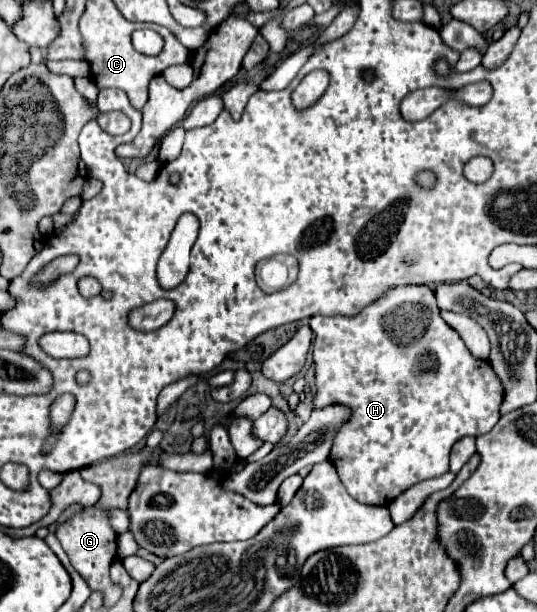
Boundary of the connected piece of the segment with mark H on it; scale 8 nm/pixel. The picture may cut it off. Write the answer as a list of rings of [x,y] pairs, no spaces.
[[[396,285],[396,287],[390,287],[382,297],[378,297],[370,305],[366,305],[358,315],[352,315],[352,317],[346,317],[346,315],[334,315],[334,317],[314,315],[310,319],[310,327],[314,331],[314,349],[312,349],[312,353],[314,353],[314,365],[316,365],[314,407],[326,407],[326,405],[332,405],[332,403],[344,403],[344,405],[352,407],[352,419],[338,431],[338,435],[334,439],[330,461],[336,465],[338,475],[340,475],[344,487],[348,489],[348,493],[360,503],[388,505],[392,499],[396,499],[402,491],[406,491],[414,483],[444,475],[448,471],[448,455],[450,455],[452,445],[458,439],[466,437],[466,435],[484,435],[484,433],[488,433],[500,419],[500,415],[498,415],[498,409],[500,409],[500,403],[502,403],[500,381],[496,379],[492,367],[486,361],[474,359],[470,355],[470,351],[466,349],[466,345],[462,343],[460,335],[456,335],[456,331],[452,331],[452,327],[448,327],[448,323],[444,323],[444,319],[440,317],[440,311],[436,307],[434,291],[428,285],[400,285],[400,287]]]

